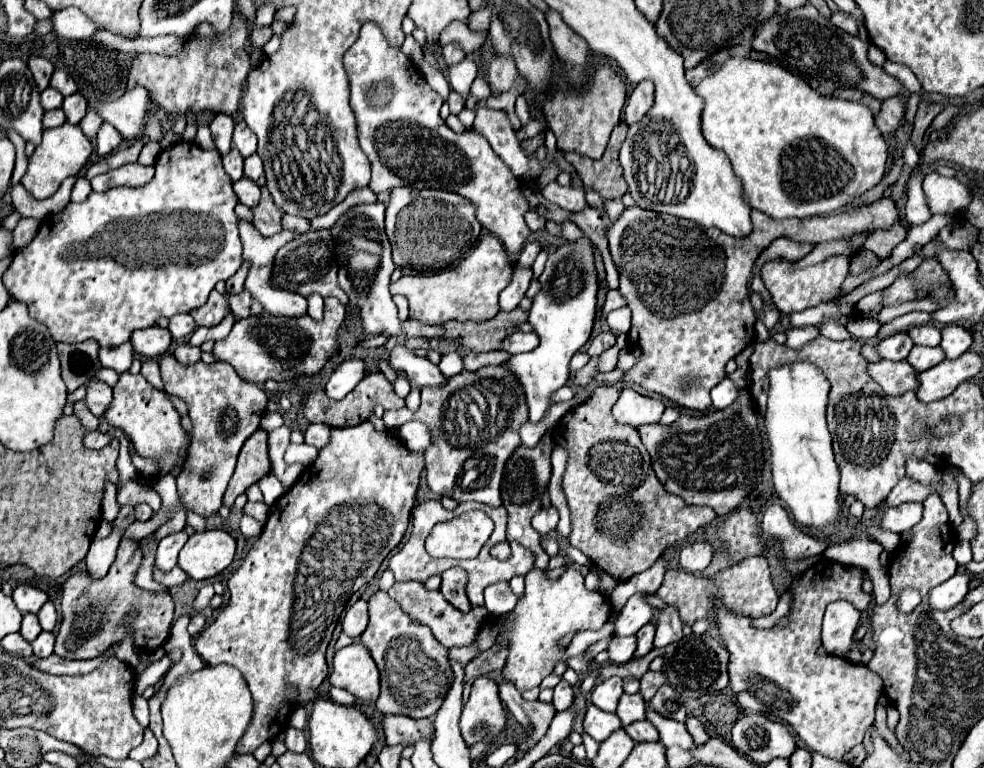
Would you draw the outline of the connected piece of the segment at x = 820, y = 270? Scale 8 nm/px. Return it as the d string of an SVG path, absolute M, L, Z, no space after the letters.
M831 256L821 264L807 266L801 270L791 270L793 262L789 260L769 260L761 268L761 278L765 282L765 288L769 290L773 304L783 312L783 314L793 314L801 312L805 308L817 306L819 302L829 302L839 296L839 286L845 280L849 272L847 256Z

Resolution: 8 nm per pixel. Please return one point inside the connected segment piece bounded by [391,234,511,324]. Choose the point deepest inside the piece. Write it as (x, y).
(471, 291)

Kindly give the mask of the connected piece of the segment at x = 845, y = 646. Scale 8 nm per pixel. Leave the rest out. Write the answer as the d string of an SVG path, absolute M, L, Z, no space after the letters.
M845 600L831 602L823 618L823 634L821 634L823 648L829 654L833 652L847 654L853 644L857 622L859 622L859 610L851 602Z

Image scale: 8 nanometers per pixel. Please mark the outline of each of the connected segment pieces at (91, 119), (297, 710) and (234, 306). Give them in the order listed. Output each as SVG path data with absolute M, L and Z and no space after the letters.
M89 110L89 112L85 114L85 118L79 122L79 126L81 126L83 134L87 134L89 140L93 140L95 134L97 134L97 130L99 130L99 126L101 126L101 122L103 122L103 120L99 120L99 116L97 116L97 114L91 114L91 110Z
M295 706L295 708L291 710L287 726L297 728L297 730L303 730L303 728L307 726L307 712L305 712L305 708L303 708L303 706Z
M247 290L229 297L229 306L232 313L235 314L236 321L251 316L251 303L252 296Z

